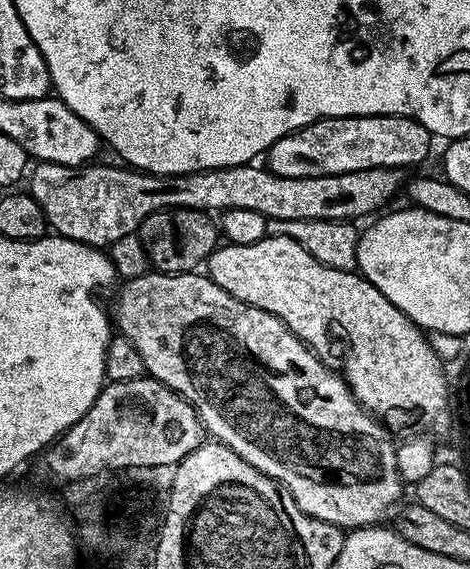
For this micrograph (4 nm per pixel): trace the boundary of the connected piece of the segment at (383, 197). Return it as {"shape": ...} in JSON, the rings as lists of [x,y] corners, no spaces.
{"shape":[[[38,162],[37,165],[29,171],[28,182],[30,178],[30,186],[28,192],[36,200],[36,204],[40,204],[40,208],[46,217],[47,227],[59,238],[71,238],[77,242],[83,242],[95,248],[108,248],[116,240],[120,240],[120,236],[128,236],[137,231],[138,225],[141,224],[148,216],[152,216],[152,212],[157,210],[204,210],[207,212],[225,212],[235,210],[236,208],[252,208],[252,212],[260,212],[260,216],[272,220],[324,220],[324,221],[342,221],[357,220],[365,214],[374,216],[383,208],[389,207],[394,197],[399,197],[400,191],[404,186],[403,171],[396,166],[381,166],[380,168],[368,168],[360,172],[344,172],[343,174],[333,174],[332,176],[308,176],[307,178],[293,178],[292,176],[276,176],[272,171],[263,168],[258,164],[247,164],[245,166],[229,166],[228,168],[216,168],[215,170],[201,170],[200,172],[188,172],[187,174],[148,174],[145,170],[135,170],[127,168],[125,165],[118,166],[94,166],[95,164],[87,164],[85,166],[65,166],[64,164],[56,164],[55,162]]]}

